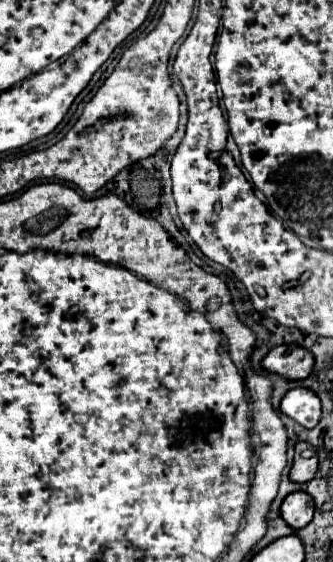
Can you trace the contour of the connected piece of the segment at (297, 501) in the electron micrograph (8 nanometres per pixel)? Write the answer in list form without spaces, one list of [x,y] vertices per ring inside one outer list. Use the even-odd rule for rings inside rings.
[[[294,491],[282,503],[282,517],[292,529],[300,529],[312,521],[314,509],[314,499],[308,493]]]

